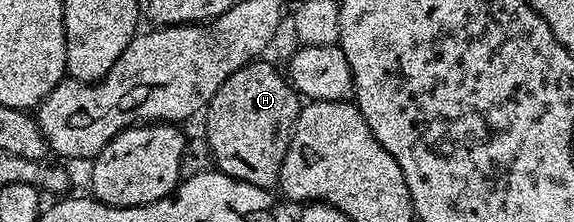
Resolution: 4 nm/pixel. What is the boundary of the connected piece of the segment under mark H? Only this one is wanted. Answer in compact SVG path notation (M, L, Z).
M263 61L248 62L240 70L233 72L229 80L221 84L221 88L217 88L217 96L213 96L205 111L205 119L207 118L205 137L211 149L214 165L220 174L228 174L245 184L275 188L279 185L281 164L285 160L285 152L289 148L299 119L301 95L284 75L283 78L279 75L277 67Z

